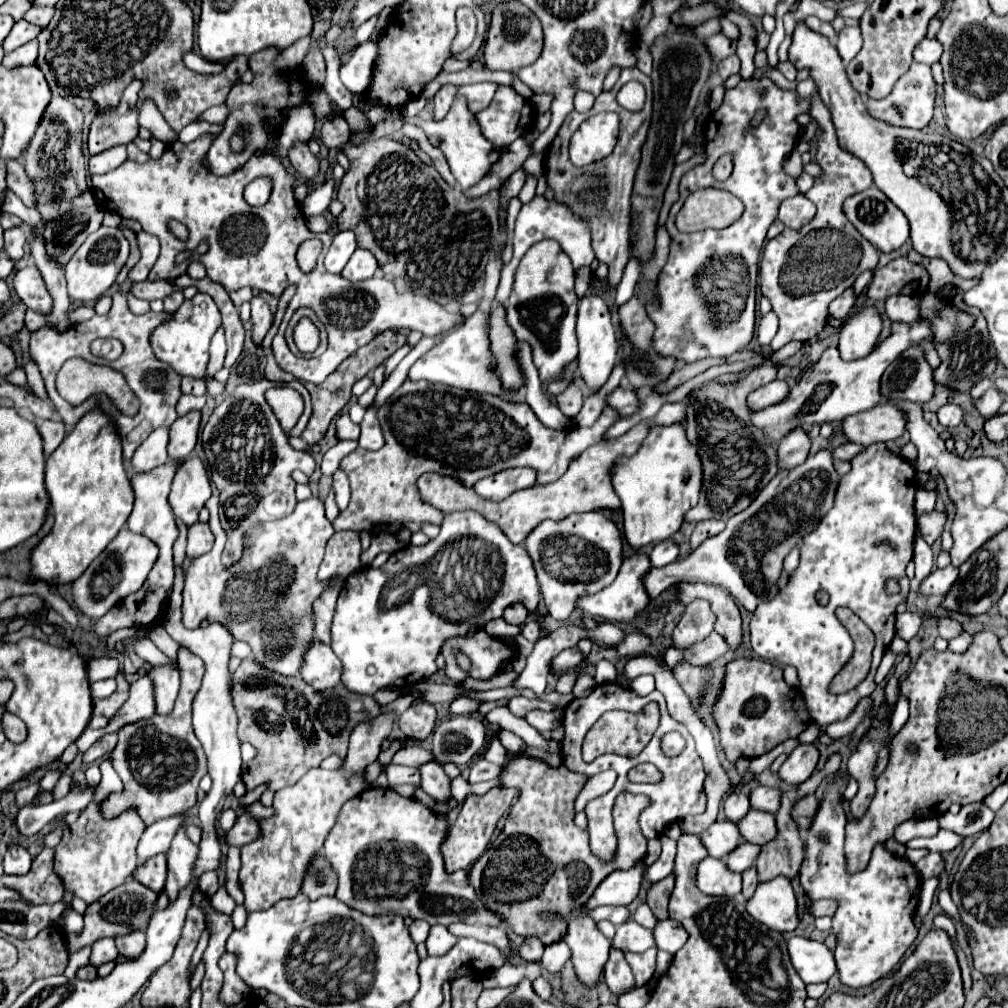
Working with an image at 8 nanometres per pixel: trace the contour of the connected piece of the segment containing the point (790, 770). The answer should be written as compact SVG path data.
M801 744L797 746L787 760L783 762L783 766L779 768L779 778L791 786L799 786L803 784L815 770L819 760L819 750L815 744Z

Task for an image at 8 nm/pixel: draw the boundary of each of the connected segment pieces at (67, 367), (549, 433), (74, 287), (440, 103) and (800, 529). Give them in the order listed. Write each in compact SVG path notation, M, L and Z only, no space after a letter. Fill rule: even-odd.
M73 358L73 360L67 360L59 374L57 374L57 392L61 394L63 400L67 400L69 404L73 406L79 406L83 404L87 398L91 396L97 396L97 394L105 394L111 398L111 402L115 406L121 406L121 412L123 414L129 414L129 416L135 416L137 410L139 410L139 400L137 396L133 396L131 388L127 386L125 382L125 376L109 366L99 366L99 364L91 364L87 360L81 360L81 358Z
M405 380L401 388L377 408L385 446L377 452L353 450L341 462L341 468L351 480L351 500L333 520L333 528L335 532L419 532L425 522L407 522L407 518L425 518L423 500L417 490L417 478L425 472L447 474L465 486L473 486L489 474L521 466L537 472L537 484L549 484L567 470L573 456L603 440L603 434L617 418L613 408L605 408L599 420L589 428L571 426L553 430L537 420L527 402L509 404L499 396L465 392L425 380Z
M101 226L97 232L93 232L83 246L75 252L71 262L65 266L65 278L67 278L67 290L71 300L97 300L103 292L107 292L113 282L117 280L119 270L123 268L125 260L129 256L129 242L121 234L121 230L113 232L113 228ZM103 236L115 236L119 242L119 252L111 262L91 262L89 252L95 248L95 244Z
M447 84L447 86L443 86L443 88L435 94L435 98L433 98L433 104L435 104L433 120L443 120L443 118L445 118L445 114L447 114L449 108L451 108L451 102L453 102L453 98L455 98L455 92L457 92L457 88L455 88L453 84Z
M819 450L793 470L781 470L751 502L749 508L729 518L723 532L707 538L685 560L675 560L663 568L653 568L645 576L645 588L657 598L675 582L719 584L729 590L745 610L753 612L759 602L775 598L777 578L783 570L783 558L801 542L801 538L817 528L817 522L833 506L839 474L831 464L831 454Z

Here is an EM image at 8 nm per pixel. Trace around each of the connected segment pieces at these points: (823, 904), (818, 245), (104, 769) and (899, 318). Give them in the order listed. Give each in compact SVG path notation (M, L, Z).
M817 900L817 902L811 902L809 912L815 918L819 918L819 916L833 916L835 908L837 908L837 904L831 902L831 900Z
M803 96L805 100L811 100L811 108L809 114L819 122L823 134L817 138L817 164L821 166L821 174L815 176L815 182L811 186L809 192L805 192L805 196L817 206L817 214L815 218L805 224L799 230L793 228L785 228L779 236L775 236L773 240L767 242L765 250L763 250L763 258L761 258L761 268L759 268L759 284L761 284L761 294L767 296L773 304L773 312L779 316L779 332L771 342L773 350L783 348L787 342L791 340L811 340L815 338L823 326L827 324L827 306L833 298L837 298L841 292L845 292L847 288L853 286L855 278L865 272L865 270L875 270L877 266L877 250L853 228L853 224L847 220L847 216L843 214L843 202L845 198L867 190L873 182L873 176L869 172L869 168L865 166L863 160L859 160L857 156L853 156L851 152L843 152L843 148L837 142L837 134L831 122L831 112L829 108L825 108L825 104L821 102L821 96Z
M109 760L101 762L99 768L101 768L101 782L97 784L97 790L95 790L93 800L91 800L91 802L97 802L97 804L101 804L109 794L113 794L113 792L121 792L121 790L123 790L123 784L121 784L119 776L115 774L115 770L111 768Z
M913 296L889 298L885 308L887 308L887 316L891 322L913 324L917 320L917 298L913 298Z

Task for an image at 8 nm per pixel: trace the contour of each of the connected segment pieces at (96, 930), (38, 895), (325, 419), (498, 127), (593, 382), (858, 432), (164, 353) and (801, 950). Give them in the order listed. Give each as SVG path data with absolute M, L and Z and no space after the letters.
M131 878L125 880L125 884L113 888L111 892L101 896L101 900L95 900L95 904L87 906L87 910L83 914L83 920L85 920L83 930L79 934L67 934L69 954L73 954L85 946L91 946L93 942L107 938L107 936L123 936L123 934L133 932L137 928L145 930L149 916L157 910L155 900L157 900L157 894L153 890L145 888L137 880L131 880Z
M43 848L25 876L5 876L1 882L33 904L55 904L64 895L61 878L53 872L53 848Z
M385 330L385 332L381 332L379 336L375 336L369 344L365 344L363 348L359 348L357 352L353 352L353 356L349 356L345 362L341 362L339 368L337 368L333 374L329 374L329 378L327 378L323 384L319 384L319 386L310 384L308 390L311 395L313 407L311 418L309 418L309 424L307 424L307 428L303 430L303 434L301 434L299 438L291 438L291 446L293 446L295 450L307 450L311 444L321 442L321 440L325 438L325 432L327 432L331 420L333 420L333 418L339 414L339 410L349 402L353 382L357 382L359 378L367 376L375 366L383 364L383 362L385 362L395 350L399 350L403 344L405 344L405 334L395 332L395 330Z
M499 86L493 102L477 114L481 134L495 144L497 150L511 146L527 126L533 126L533 108L527 98L509 86Z
M587 294L579 302L577 314L577 340L579 340L579 374L591 392L597 392L609 378L617 364L617 332L605 300L597 294Z
M879 404L873 410L865 410L853 416L847 416L843 420L843 434L849 442L859 444L859 446L871 446L875 442L889 442L889 440L897 440L903 432L907 430L907 420L901 414L901 410L893 404Z
M197 292L191 300L185 300L177 312L165 324L159 324L151 336L151 348L157 360L169 364L179 376L203 378L209 360L209 342L221 326L221 314L215 300L209 294Z
M795 936L789 940L789 954L797 974L805 984L827 982L837 972L833 952L823 942Z

